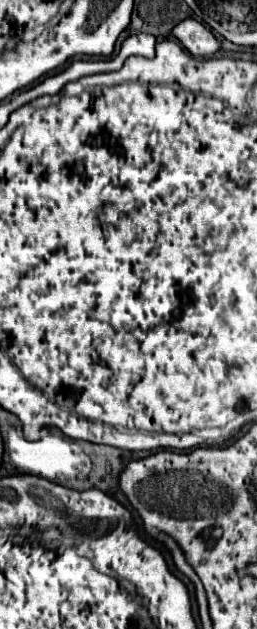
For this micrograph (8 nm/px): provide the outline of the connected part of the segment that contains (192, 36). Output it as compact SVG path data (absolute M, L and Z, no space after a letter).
M194 18L182 20L182 24L176 24L172 34L182 42L182 46L192 56L208 58L220 50L220 42L212 36L210 28L206 28L202 22L198 22Z

